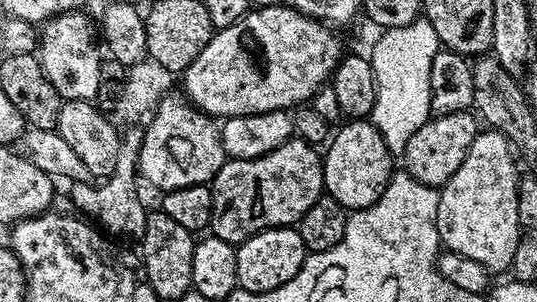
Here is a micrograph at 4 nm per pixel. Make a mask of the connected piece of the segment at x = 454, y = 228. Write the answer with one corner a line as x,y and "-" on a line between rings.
493,129
479,130
477,137
464,157
464,165
452,173
452,177
438,191
438,238
441,246
448,251
455,251
464,257
472,257
486,267
487,271
509,272
512,257
518,248
520,238
520,217
518,216
518,181
520,172
514,164
516,160
512,144
505,135

